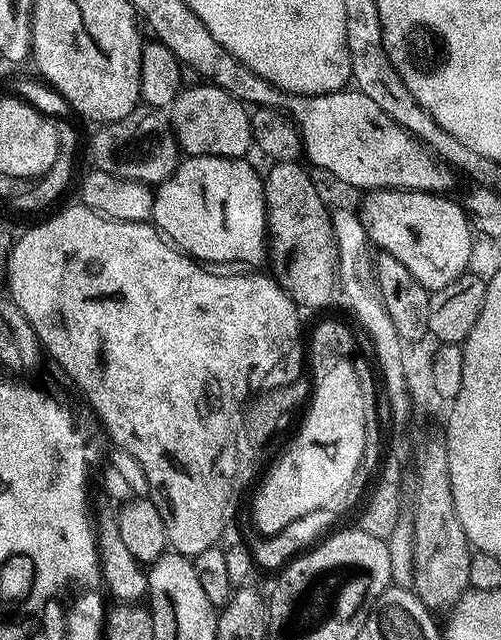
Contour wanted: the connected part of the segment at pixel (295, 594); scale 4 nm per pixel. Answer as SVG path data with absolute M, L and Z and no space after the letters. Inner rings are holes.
M352 526L345 532L333 531L332 537L321 539L315 546L309 547L303 554L297 555L279 573L276 585L272 588L270 599L276 604L296 604L298 598L312 598L312 576L320 572L328 572L328 568L342 568L342 564L352 562L352 566L366 566L366 570L382 570L382 578L376 578L380 584L393 583L392 569L390 568L390 550L381 537L366 534L358 526Z

